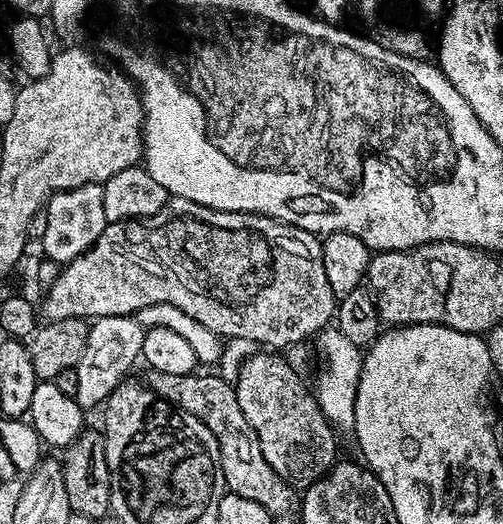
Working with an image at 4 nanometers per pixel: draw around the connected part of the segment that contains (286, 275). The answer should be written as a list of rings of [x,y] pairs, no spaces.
[[[170,197],[168,202],[155,212],[155,216],[133,218],[129,222],[111,222],[95,240],[95,244],[87,252],[83,252],[75,260],[64,263],[60,267],[56,280],[44,291],[39,303],[39,314],[45,322],[67,320],[68,318],[84,318],[96,320],[107,316],[135,316],[143,308],[155,304],[175,304],[182,312],[187,312],[191,320],[199,320],[203,328],[211,328],[222,339],[242,338],[245,342],[258,342],[261,348],[281,348],[277,346],[293,346],[304,338],[312,339],[320,335],[335,318],[335,299],[331,292],[331,284],[327,284],[327,271],[323,268],[322,239],[316,234],[307,232],[298,226],[281,222],[277,218],[269,218],[265,214],[248,214],[247,212],[227,212],[207,208],[203,204],[195,204],[186,198]]]

